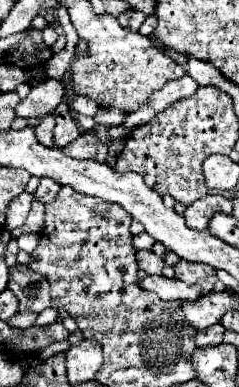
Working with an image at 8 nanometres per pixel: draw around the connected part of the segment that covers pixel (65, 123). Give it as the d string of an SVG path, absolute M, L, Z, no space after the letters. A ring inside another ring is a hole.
M65 89L65 97L63 97L63 101L57 105L57 109L53 113L53 117L57 121L57 125L55 125L55 145L57 147L69 145L71 141L75 141L81 135L81 131L79 131L75 119L73 119L71 107L67 103L69 97L71 97L71 93L69 93L69 89Z

